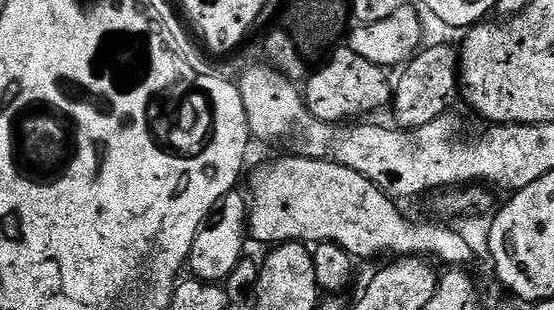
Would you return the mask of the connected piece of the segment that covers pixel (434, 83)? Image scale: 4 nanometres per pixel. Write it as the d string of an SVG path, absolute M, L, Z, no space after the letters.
M431 46L420 49L414 58L402 67L403 75L393 86L393 107L395 106L394 125L401 130L416 130L437 116L452 109L451 101L457 98L459 85L459 52L451 46Z

